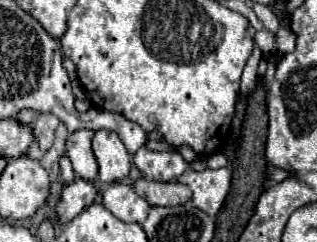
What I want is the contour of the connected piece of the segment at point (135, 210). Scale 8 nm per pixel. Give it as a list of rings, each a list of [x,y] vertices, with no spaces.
[[[110,184],[102,194],[104,206],[122,222],[138,222],[142,224],[148,216],[150,204],[140,198],[132,186],[128,184]]]

